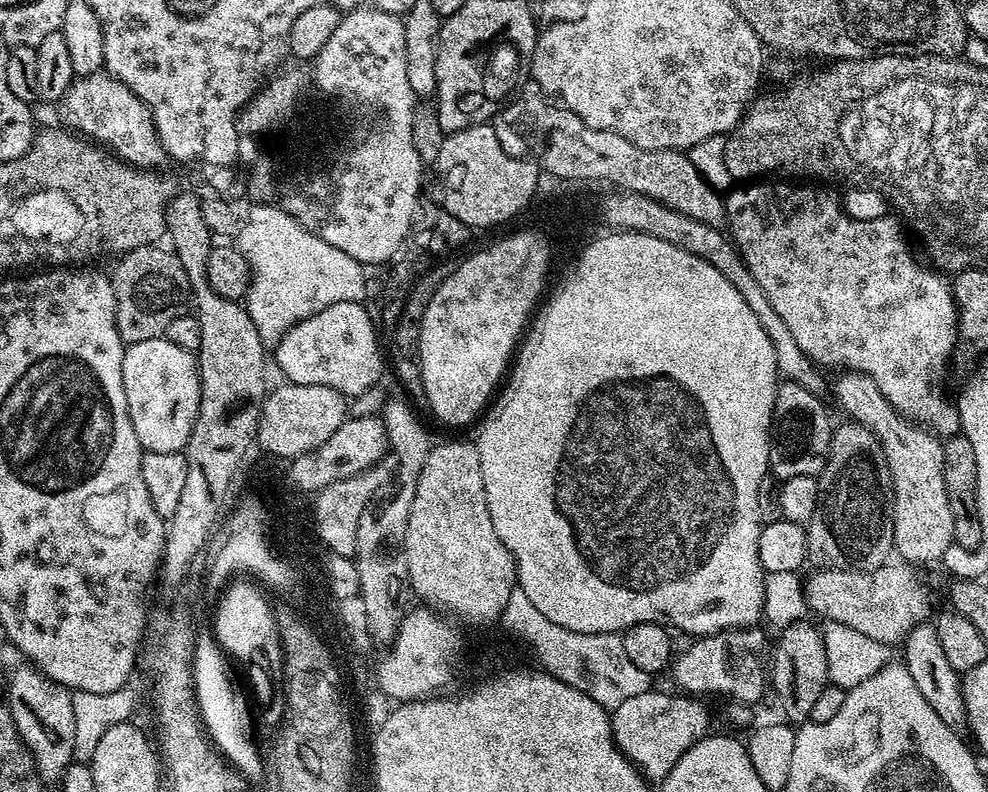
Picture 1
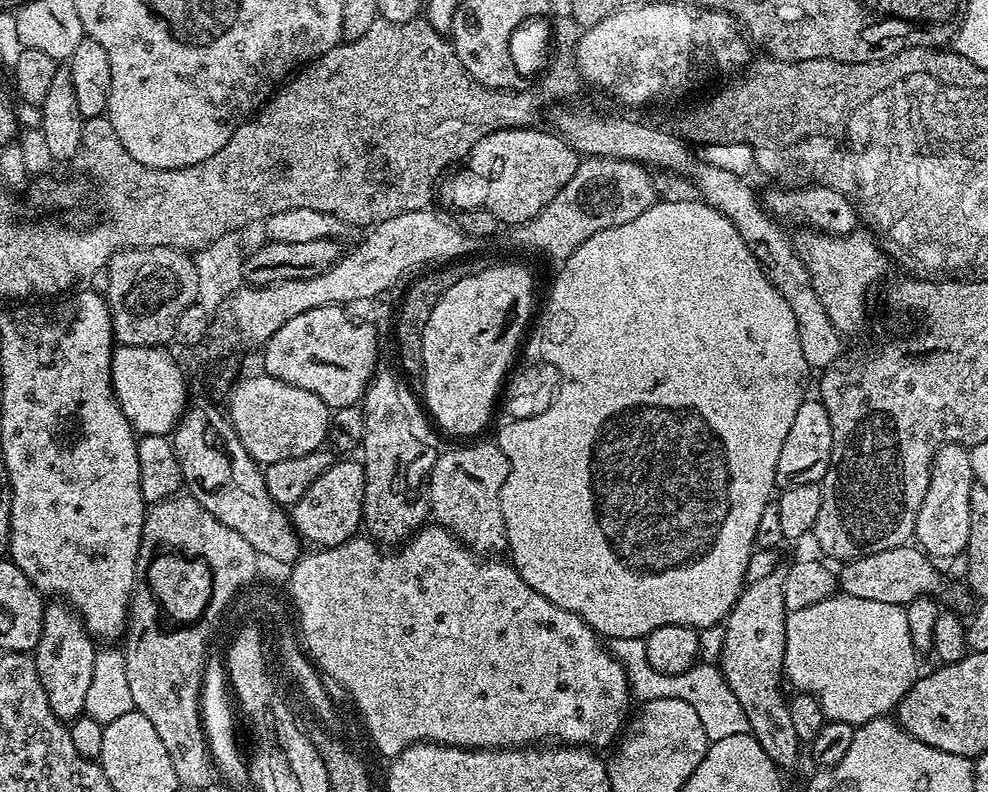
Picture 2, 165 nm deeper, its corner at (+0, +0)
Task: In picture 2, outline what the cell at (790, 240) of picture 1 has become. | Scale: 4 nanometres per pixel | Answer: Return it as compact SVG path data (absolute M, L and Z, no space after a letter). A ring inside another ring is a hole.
M819 230L806 231L808 232L800 232L794 236L794 247L801 262L808 267L812 285L818 298L822 298L822 306L826 306L830 322L841 334L862 327L868 291L888 272L890 260L885 249L871 235L860 230L848 235L832 235Z

